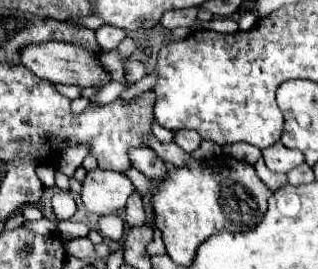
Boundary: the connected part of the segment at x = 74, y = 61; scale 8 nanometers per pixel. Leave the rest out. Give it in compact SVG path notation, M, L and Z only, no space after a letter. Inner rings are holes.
M32 43L20 49L20 65L30 69L36 77L62 83L62 85L80 85L80 87L92 87L102 85L110 81L110 75L102 69L98 63L98 57L92 55L88 49L70 45L70 43Z

